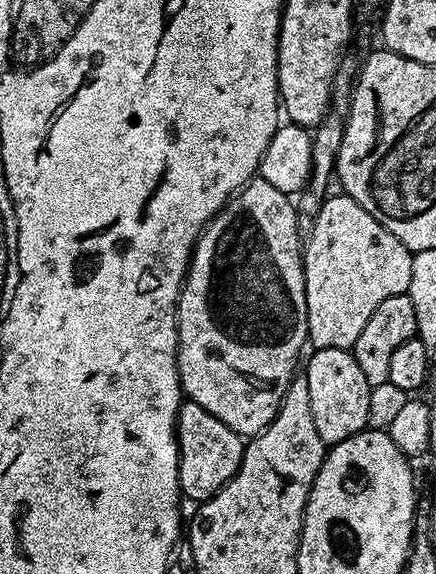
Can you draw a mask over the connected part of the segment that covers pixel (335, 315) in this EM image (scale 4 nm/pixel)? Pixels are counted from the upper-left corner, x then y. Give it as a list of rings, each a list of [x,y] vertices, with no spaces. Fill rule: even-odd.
[[[345,194],[327,196],[304,244],[309,343],[315,349],[353,349],[372,310],[392,294],[409,293],[413,261],[410,249],[380,226],[364,206]]]

